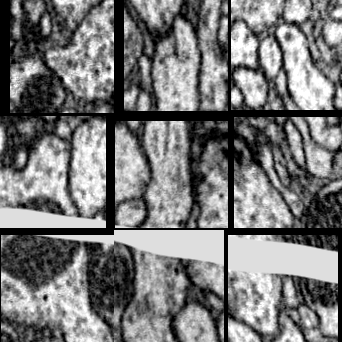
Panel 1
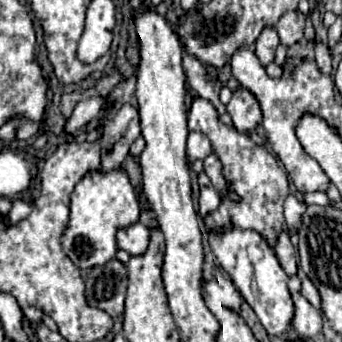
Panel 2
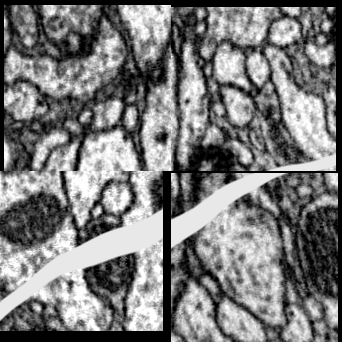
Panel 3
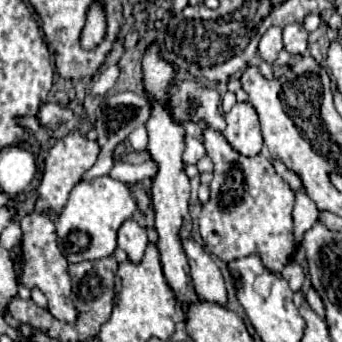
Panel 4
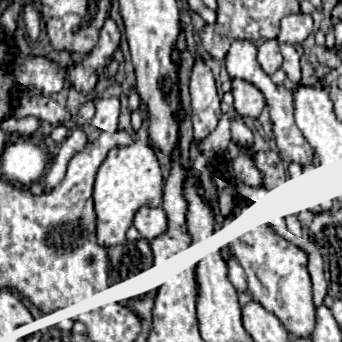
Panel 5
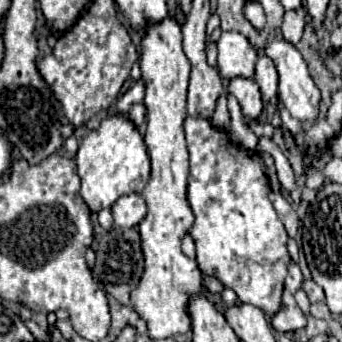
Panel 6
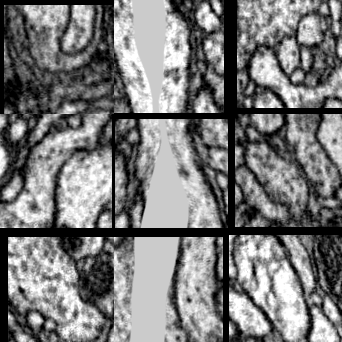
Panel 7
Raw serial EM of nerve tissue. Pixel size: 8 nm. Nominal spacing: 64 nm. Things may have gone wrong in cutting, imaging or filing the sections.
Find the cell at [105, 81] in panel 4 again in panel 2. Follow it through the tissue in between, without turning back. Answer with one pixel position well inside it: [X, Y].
[86, 111]

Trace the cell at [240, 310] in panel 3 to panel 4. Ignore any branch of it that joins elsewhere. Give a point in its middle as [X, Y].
[209, 283]

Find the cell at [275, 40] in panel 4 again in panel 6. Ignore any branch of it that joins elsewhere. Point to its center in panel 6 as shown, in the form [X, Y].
[266, 75]

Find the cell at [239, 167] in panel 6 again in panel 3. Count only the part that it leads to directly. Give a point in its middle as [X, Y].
[241, 245]

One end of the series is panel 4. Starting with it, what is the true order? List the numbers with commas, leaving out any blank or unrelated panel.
4, 2, 7, 5, 3, 1, 6

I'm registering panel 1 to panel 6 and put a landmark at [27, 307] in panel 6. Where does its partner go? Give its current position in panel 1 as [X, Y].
[26, 325]

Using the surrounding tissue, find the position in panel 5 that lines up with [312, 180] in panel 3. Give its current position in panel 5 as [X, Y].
[312, 161]

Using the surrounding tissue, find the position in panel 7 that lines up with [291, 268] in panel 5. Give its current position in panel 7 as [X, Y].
[278, 261]

